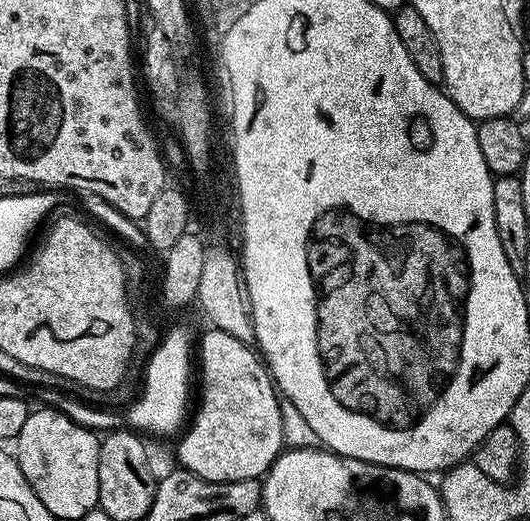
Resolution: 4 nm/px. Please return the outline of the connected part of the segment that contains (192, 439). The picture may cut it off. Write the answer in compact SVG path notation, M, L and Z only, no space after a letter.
M221 330L206 332L198 344L204 388L194 422L178 444L177 463L216 483L263 477L284 448L281 399L271 371L247 343Z

